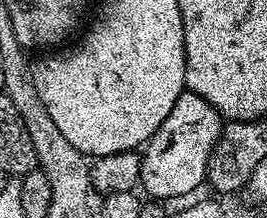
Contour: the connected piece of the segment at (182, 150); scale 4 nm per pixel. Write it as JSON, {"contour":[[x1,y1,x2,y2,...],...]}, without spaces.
{"contour":[[184,89,169,116,165,116,161,128,157,128,155,135,142,147,138,183,142,193,155,200,166,200,183,198,193,193,199,185,203,186,207,181,210,154,224,125,224,119,213,108,213,104,209,104,209,100]]}

